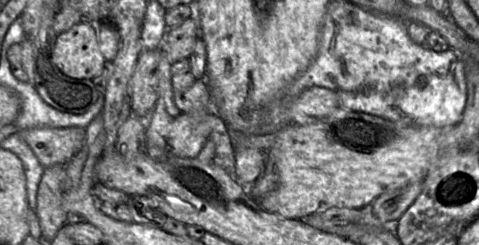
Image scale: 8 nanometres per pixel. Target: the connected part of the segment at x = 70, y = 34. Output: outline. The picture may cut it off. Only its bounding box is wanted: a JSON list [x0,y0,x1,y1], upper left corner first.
[53,20,106,79]

